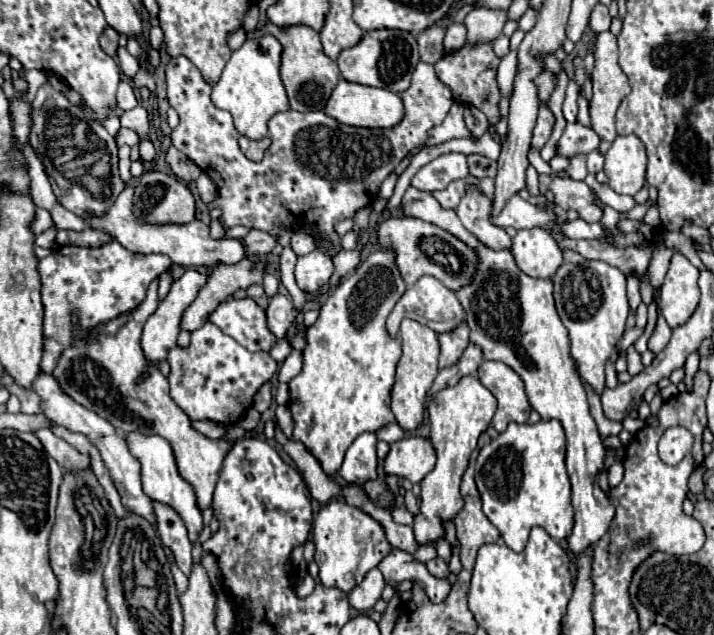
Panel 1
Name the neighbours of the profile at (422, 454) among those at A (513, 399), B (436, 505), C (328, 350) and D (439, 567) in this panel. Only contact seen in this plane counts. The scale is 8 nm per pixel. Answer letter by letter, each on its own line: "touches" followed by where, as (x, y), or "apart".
A: apart
B: touches (435, 459)
C: apart
D: apart

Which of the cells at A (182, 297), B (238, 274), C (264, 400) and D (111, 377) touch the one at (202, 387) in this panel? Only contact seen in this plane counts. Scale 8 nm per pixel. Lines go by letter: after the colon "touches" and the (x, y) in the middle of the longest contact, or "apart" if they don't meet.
A: touches (169, 352)
B: touches (199, 328)
C: touches (257, 390)
D: touches (175, 401)

